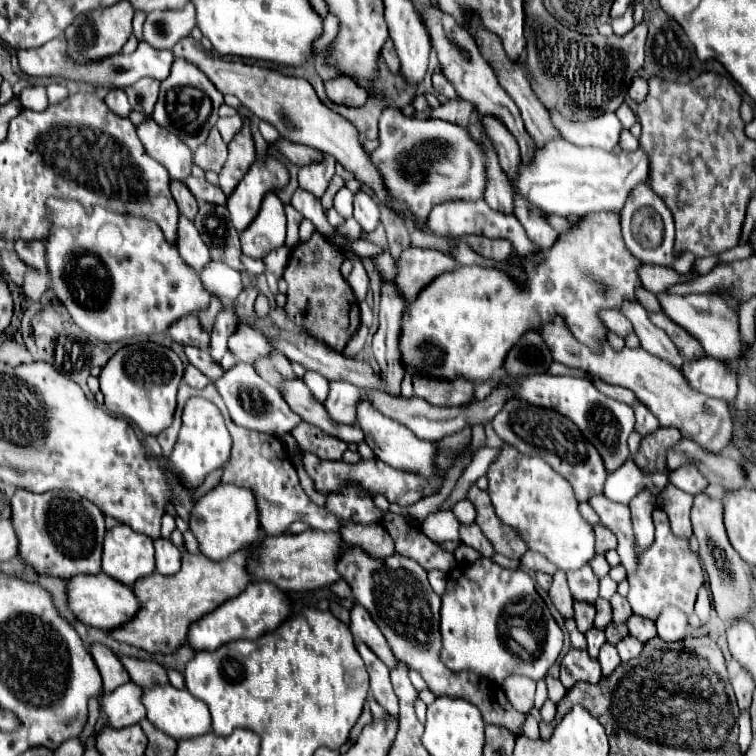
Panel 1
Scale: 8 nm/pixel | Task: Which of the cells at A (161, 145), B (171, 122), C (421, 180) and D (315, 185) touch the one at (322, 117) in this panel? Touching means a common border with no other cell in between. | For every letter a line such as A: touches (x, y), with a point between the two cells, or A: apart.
A: apart
B: touches (204, 74)
C: touches (381, 176)
D: touches (331, 156)

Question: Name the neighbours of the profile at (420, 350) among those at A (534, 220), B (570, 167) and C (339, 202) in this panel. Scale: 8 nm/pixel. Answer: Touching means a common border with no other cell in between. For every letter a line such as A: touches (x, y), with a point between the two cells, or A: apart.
A: touches (550, 246)
B: touches (600, 211)
C: apart

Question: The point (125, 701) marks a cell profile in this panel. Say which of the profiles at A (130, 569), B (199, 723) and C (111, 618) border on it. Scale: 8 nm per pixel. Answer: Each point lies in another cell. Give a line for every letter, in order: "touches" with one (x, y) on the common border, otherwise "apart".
A: apart
B: touches (142, 703)
C: apart

